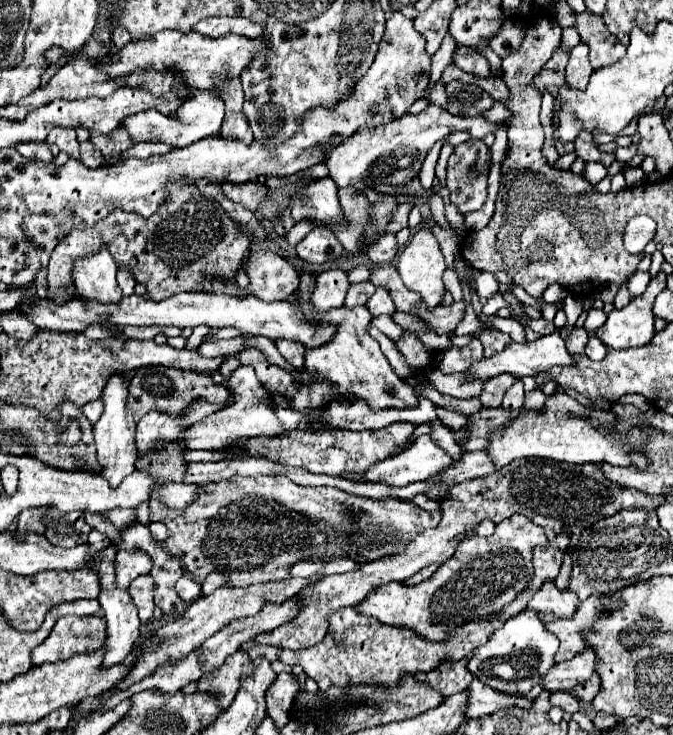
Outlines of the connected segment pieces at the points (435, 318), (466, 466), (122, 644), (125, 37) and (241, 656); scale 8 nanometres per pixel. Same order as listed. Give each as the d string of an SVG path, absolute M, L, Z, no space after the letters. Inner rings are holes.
M457 301L449 307L443 307L443 305L437 305L435 309L427 309L427 305L417 305L417 313L419 313L419 319L427 321L431 325L431 329L435 333L445 333L445 335L453 335L457 325L463 321L465 317L465 303L457 305Z
M471 451L463 459L467 459L467 461L461 461L459 465L443 471L443 481L447 481L449 489L455 487L457 483L467 481L467 479L495 473L495 463L487 451Z
M111 545L107 549L101 551L101 563L99 563L99 573L101 573L101 593L97 597L97 601L101 603L101 609L103 609L103 617L105 617L105 623L107 623L107 641L105 641L105 647L107 647L107 653L103 657L103 667L113 667L113 665L119 665L123 663L123 659L133 651L137 639L139 639L139 617L137 617L137 609L135 609L135 603L131 601L129 593L123 591L123 589L117 589L115 585L115 553L117 553L117 547Z
M118 25L114 28L112 42L118 49L123 48L131 40L131 36L125 27Z
M237 651L237 653L229 655L227 661L219 669L203 675L197 681L197 689L215 693L217 701L219 701L219 707L227 709L231 705L231 701L235 699L237 691L239 691L241 679L251 675L253 671L255 671L255 665L253 665L249 653L247 651Z

